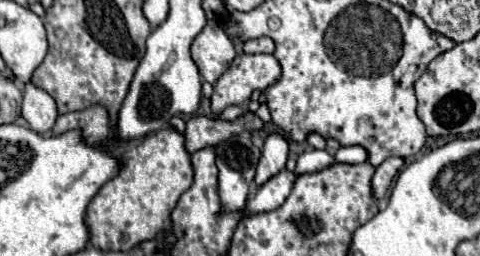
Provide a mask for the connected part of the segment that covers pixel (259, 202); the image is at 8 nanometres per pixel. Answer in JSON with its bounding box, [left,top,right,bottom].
[245,170,295,214]

